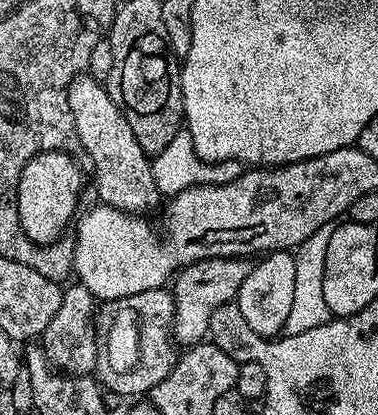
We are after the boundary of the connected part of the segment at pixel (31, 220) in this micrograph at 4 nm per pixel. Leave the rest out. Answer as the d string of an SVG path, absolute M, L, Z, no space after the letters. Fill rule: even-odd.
M46 149L34 153L25 164L17 184L17 213L23 231L38 245L52 245L58 241L65 226L74 219L81 188L81 174L72 158L60 149Z

